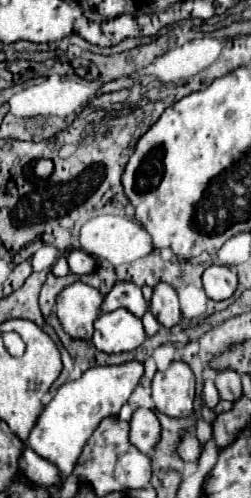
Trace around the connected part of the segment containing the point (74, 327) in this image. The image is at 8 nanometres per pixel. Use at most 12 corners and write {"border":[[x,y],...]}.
{"border":[[80,281],[56,299],[56,315],[74,339],[92,339],[104,297]]}

